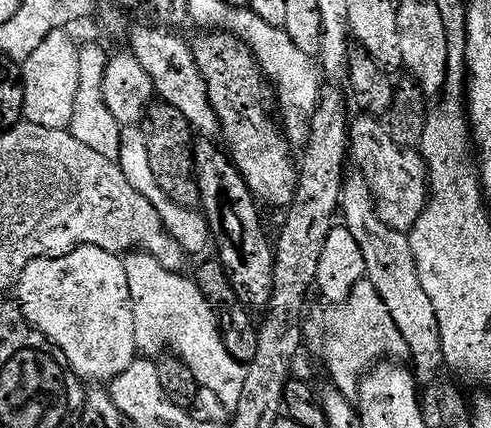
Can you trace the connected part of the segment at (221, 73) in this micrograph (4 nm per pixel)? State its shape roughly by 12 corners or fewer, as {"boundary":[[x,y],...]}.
{"boundary":[[240,38],[190,43],[222,137],[256,199],[287,208],[300,167]]}

